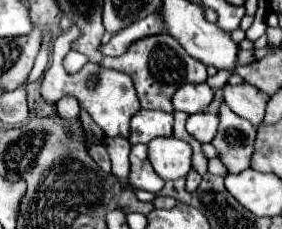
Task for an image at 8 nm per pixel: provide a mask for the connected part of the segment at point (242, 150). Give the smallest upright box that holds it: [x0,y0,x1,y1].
[212,104,256,174]

